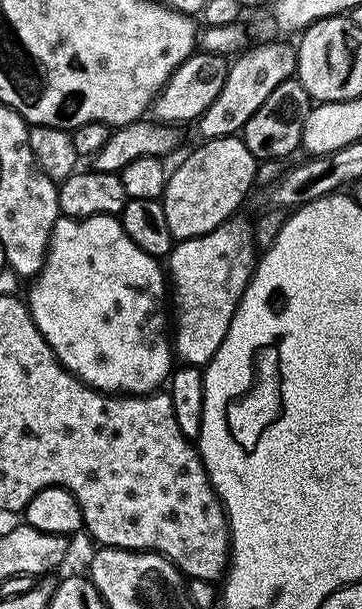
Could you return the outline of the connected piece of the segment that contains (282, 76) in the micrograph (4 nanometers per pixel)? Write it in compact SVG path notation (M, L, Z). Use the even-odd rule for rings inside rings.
M262 43L259 47L251 46L229 64L226 72L226 80L224 81L224 89L220 89L220 93L216 96L216 101L212 101L212 105L208 105L208 109L196 121L196 128L202 134L203 140L219 139L225 135L238 135L243 125L248 121L248 117L252 117L252 113L256 113L256 109L260 109L260 105L264 105L264 101L272 93L272 89L276 89L276 85L280 85L286 79L295 78L298 70L298 52L293 46L290 47L286 43Z

